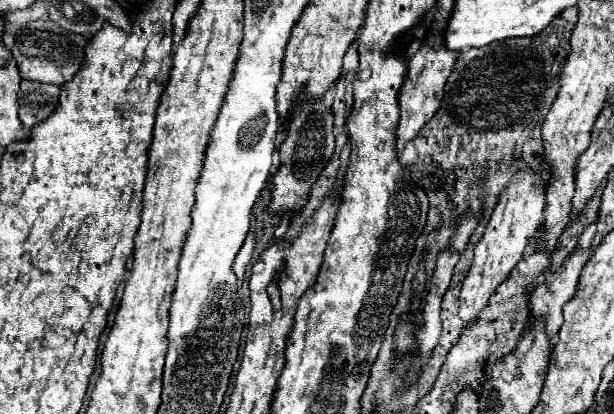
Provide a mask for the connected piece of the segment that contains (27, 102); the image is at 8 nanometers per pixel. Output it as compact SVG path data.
M22 81L18 91L18 107L20 107L20 121L26 129L32 129L40 121L48 119L60 101L60 87L46 85L36 81Z

